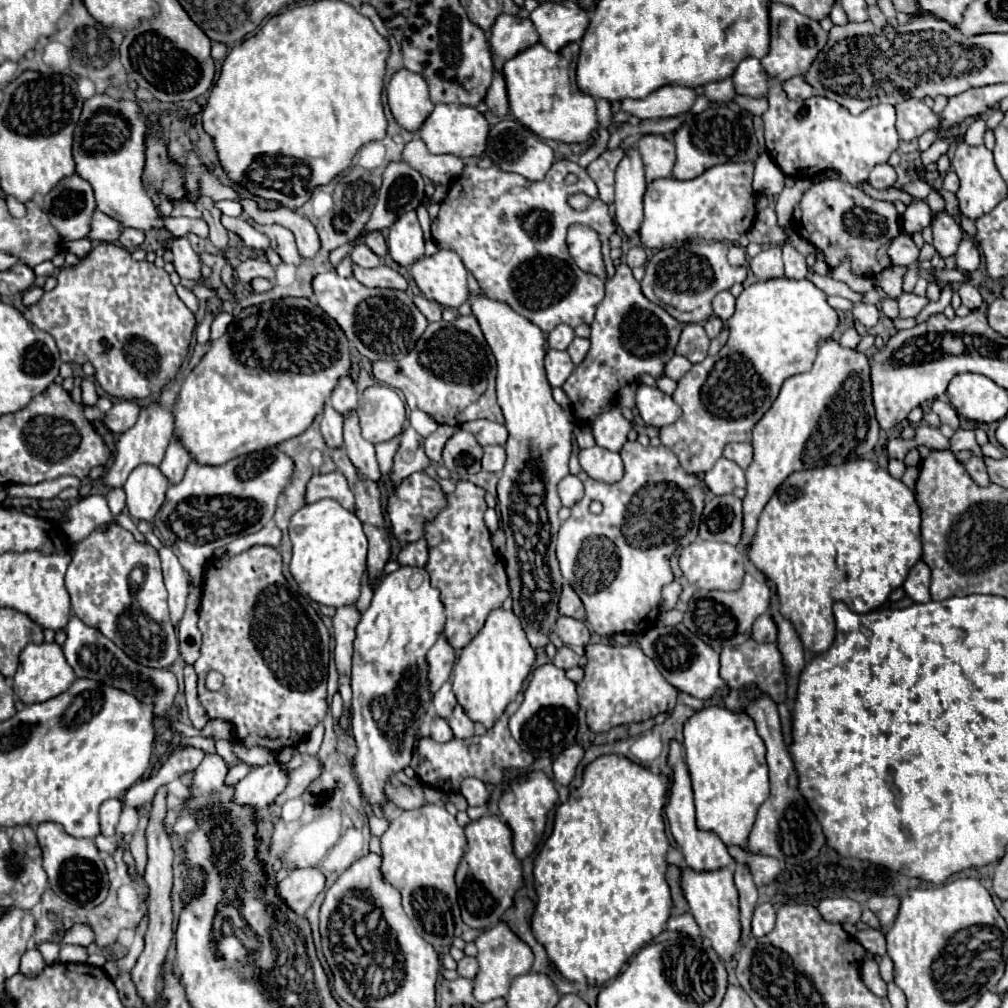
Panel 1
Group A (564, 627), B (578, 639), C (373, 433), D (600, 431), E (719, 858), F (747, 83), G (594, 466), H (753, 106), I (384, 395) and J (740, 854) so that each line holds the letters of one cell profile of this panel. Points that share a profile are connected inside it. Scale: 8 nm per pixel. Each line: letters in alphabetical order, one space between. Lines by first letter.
A B
C I
D
E
F
G
H
J

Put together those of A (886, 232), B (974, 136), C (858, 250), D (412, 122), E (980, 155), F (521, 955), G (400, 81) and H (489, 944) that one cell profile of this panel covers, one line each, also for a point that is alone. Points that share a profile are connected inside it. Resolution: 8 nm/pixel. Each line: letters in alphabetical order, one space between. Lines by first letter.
A C
B
D G
E
F H

